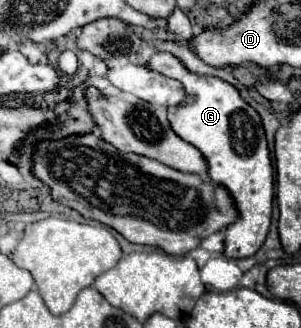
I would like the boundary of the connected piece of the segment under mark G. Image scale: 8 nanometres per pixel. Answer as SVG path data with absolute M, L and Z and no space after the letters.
M156 52L148 68L176 78L186 88L186 100L180 106L168 108L168 120L172 130L192 146L196 146L210 166L210 178L228 188L236 200L240 218L226 228L226 250L228 258L248 258L258 252L264 244L270 220L272 220L272 200L274 200L274 168L270 160L270 150L266 144L266 134L262 128L260 114L244 102L238 88L214 76L198 76L190 72L174 54Z

